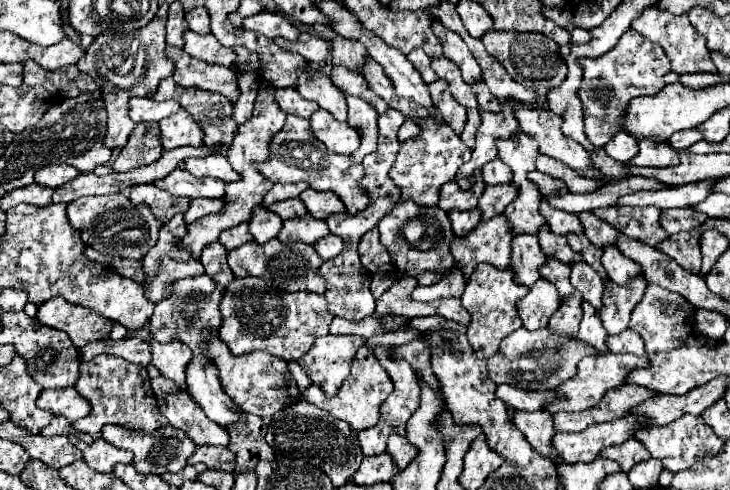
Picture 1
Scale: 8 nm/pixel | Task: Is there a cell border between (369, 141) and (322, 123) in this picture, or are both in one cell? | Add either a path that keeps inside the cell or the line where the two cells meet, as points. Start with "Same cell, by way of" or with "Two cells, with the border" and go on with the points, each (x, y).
Two cells, with the border (348, 123), (353, 128), (358, 128), (359, 132), (361, 132), (361, 143), (359, 149), (355, 150), (355, 152), (353, 152), (353, 154), (351, 155)

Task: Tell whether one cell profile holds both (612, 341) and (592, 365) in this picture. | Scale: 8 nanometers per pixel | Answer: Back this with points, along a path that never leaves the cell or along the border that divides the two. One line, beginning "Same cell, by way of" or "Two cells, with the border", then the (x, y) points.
Two cells, with the border (609, 352), (612, 352), (613, 354), (629, 353), (632, 355), (649, 357)

